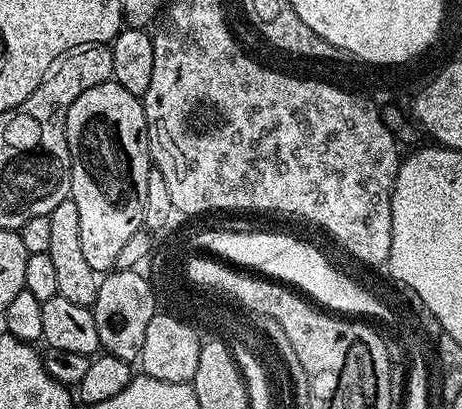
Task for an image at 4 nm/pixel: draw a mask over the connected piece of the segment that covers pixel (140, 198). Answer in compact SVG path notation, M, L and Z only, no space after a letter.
M118 83L95 85L95 89L79 93L67 109L65 132L73 162L69 190L79 209L83 257L91 269L108 273L114 270L123 245L143 227L151 170L145 104Z

